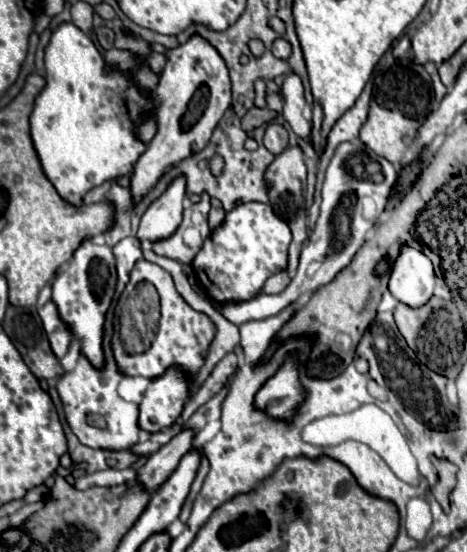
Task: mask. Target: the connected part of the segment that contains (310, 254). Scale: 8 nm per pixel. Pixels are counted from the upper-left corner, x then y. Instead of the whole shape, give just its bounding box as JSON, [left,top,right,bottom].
[216,142,398,324]

